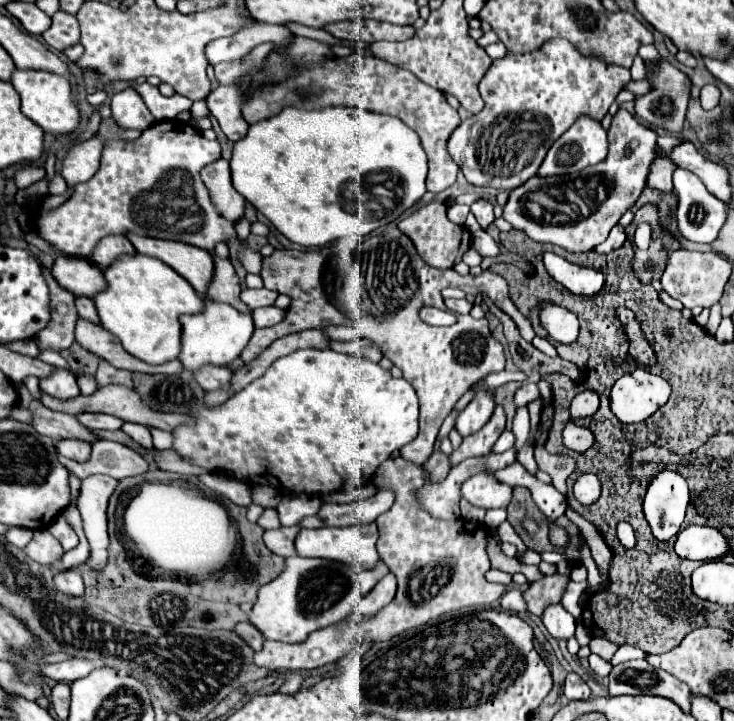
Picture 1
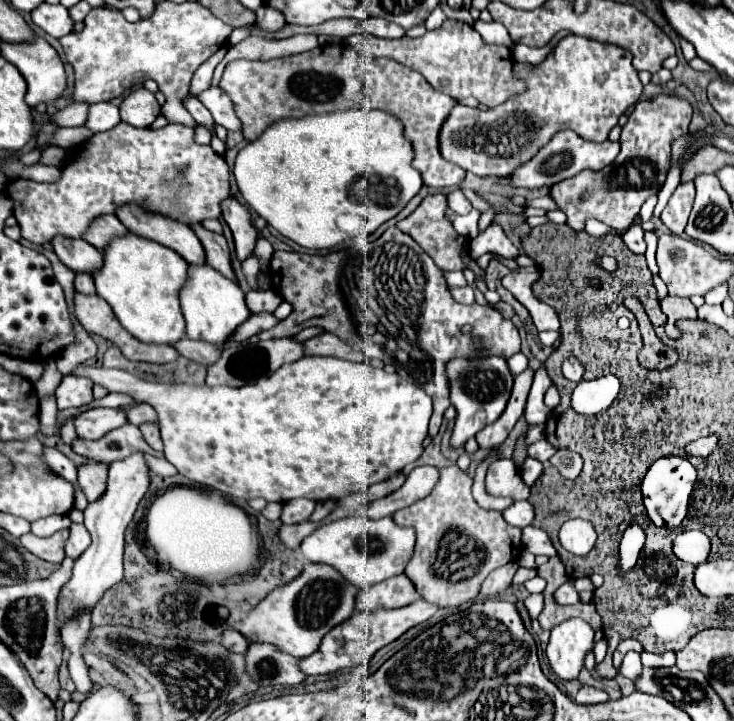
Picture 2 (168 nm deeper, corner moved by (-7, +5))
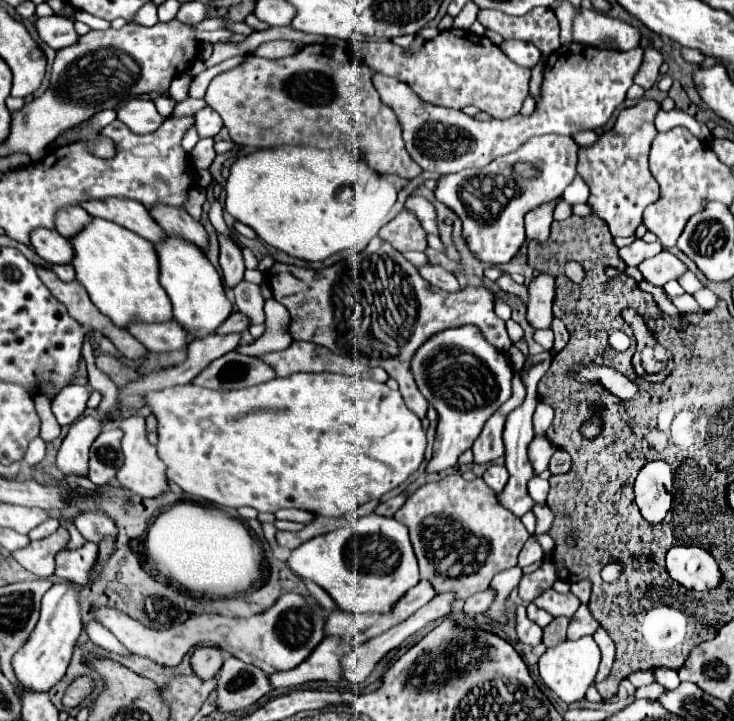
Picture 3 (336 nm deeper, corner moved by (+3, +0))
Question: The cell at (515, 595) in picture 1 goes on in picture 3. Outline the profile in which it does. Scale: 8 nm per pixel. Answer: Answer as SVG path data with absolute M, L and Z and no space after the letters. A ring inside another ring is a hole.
M524 605L518 606L516 616L514 616L514 622L516 622L518 638L520 638L524 644L540 644L542 628L536 626L536 624L526 616L526 607Z

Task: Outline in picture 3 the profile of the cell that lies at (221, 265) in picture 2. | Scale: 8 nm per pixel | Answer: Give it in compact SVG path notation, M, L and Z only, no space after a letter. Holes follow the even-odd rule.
M150 208L152 218L164 228L170 236L180 236L192 244L196 244L202 252L208 252L208 232L200 222L196 222L186 210L180 208Z

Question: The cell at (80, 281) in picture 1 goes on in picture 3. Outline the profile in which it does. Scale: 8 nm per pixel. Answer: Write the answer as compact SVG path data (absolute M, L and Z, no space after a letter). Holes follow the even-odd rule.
M36 230L32 232L32 248L50 264L72 264L74 248L56 230Z

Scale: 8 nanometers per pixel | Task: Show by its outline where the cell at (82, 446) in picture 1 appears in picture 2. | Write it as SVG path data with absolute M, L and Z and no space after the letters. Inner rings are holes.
M88 461L86 465L82 465L78 469L78 487L86 495L88 503L98 499L98 495L102 495L102 491L106 491L106 471L108 471L108 467L104 463L96 463L96 461Z

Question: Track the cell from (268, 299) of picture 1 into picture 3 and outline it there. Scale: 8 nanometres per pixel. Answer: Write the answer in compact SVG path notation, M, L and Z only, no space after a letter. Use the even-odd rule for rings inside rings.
M234 312L232 316L228 316L228 320L220 326L220 334L228 334L228 332L242 332L252 324L252 320L244 314L244 312Z

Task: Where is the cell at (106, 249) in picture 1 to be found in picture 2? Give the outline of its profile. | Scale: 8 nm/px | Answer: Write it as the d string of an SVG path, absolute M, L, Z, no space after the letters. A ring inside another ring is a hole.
M100 215L100 219L94 219L94 223L90 225L90 231L86 231L86 237L82 239L102 251L112 237L126 235L126 231L128 229L118 221L116 215Z

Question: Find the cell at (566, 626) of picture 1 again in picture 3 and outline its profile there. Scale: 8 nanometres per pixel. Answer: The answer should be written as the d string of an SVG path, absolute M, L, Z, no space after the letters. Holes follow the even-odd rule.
M582 636L578 640L564 640L558 642L552 648L546 648L546 652L540 656L538 660L538 668L540 668L540 678L544 680L544 684L554 690L566 704L572 704L580 698L584 698L586 688L594 682L596 676L596 668L600 664L600 650L594 642L592 636Z

